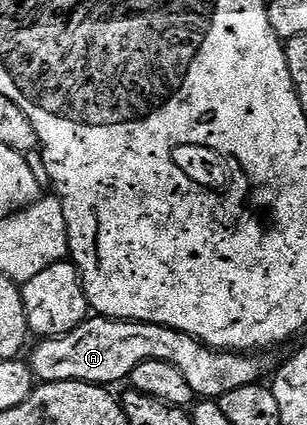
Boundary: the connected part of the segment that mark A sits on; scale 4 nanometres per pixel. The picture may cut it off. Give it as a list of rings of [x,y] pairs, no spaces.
[[[87,318],[72,333],[42,339],[39,347],[28,356],[35,380],[42,383],[80,381],[99,385],[115,385],[129,380],[136,365],[144,361],[168,361],[184,373],[195,396],[202,401],[217,401],[224,393],[252,385],[263,377],[262,363],[258,357],[246,353],[227,353],[207,347],[196,337],[155,323],[132,323],[124,319]]]

